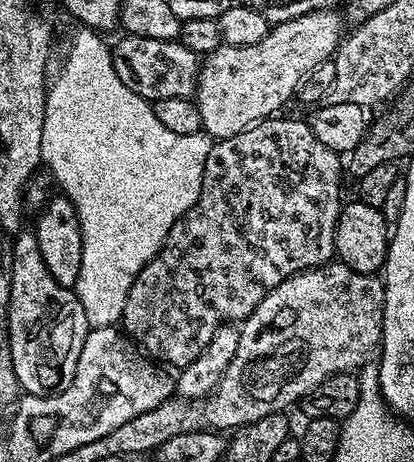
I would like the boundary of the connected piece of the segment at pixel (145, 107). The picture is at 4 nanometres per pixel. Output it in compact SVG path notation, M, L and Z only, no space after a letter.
M83 36L76 38L71 48L71 64L61 65L59 73L56 76L54 73L50 81L45 126L41 130L41 154L42 163L51 167L54 183L59 183L58 191L71 199L81 222L81 274L73 290L85 310L88 325L109 328L120 323L125 298L129 298L137 273L157 255L175 223L199 201L205 158L213 140L202 130L193 134L175 134L167 130L153 114L151 104L133 94L133 90L117 78L117 70L113 70L110 59L91 56L83 60L87 52L99 48L100 37L89 36L88 40Z

